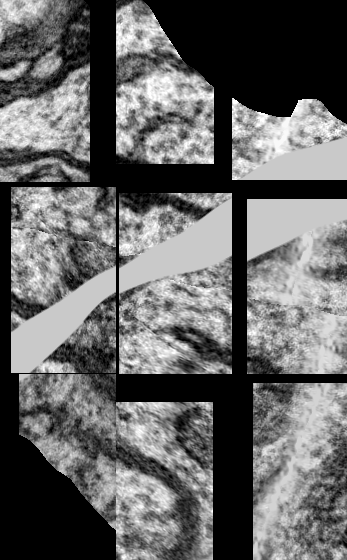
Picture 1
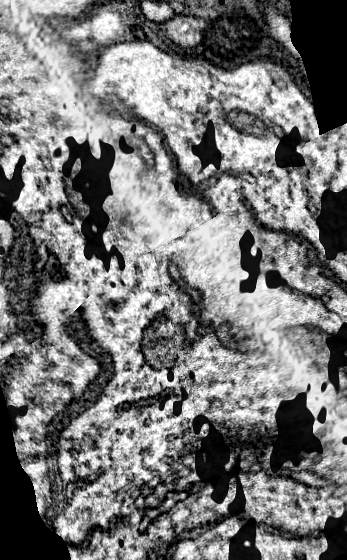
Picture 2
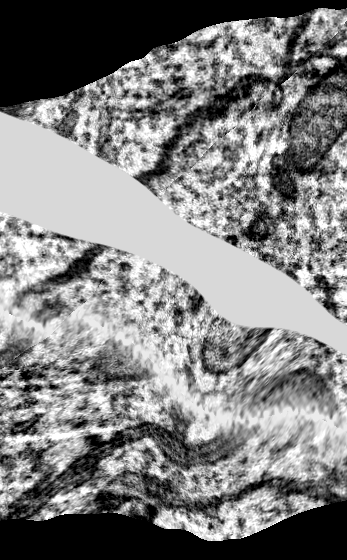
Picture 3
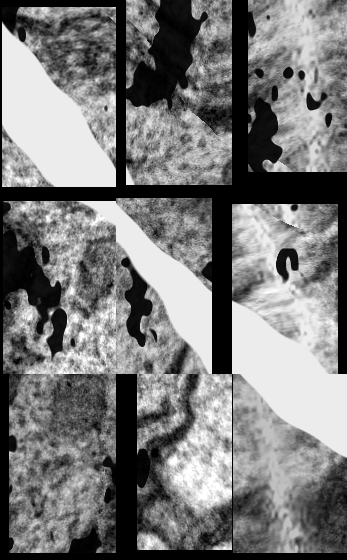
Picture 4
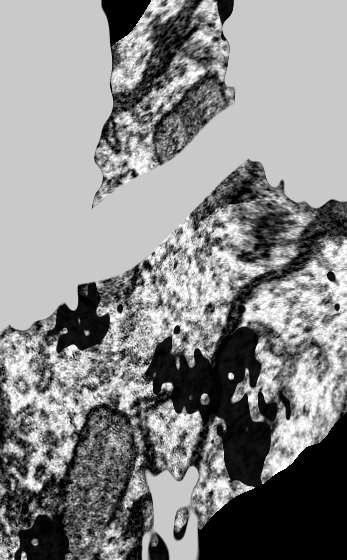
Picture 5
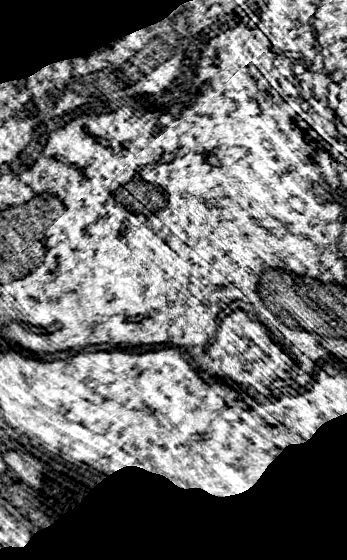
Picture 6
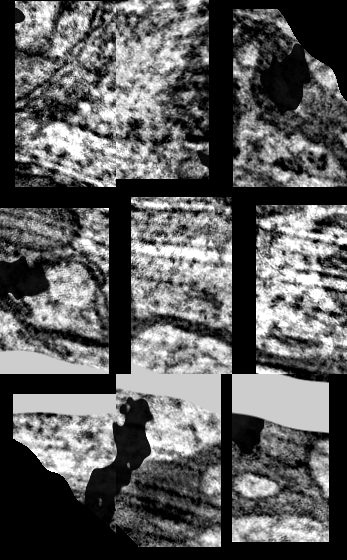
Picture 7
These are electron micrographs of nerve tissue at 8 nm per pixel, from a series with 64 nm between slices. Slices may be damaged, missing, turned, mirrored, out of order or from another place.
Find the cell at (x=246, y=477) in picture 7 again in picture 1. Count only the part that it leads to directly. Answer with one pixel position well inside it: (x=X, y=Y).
(x=11, y=72)

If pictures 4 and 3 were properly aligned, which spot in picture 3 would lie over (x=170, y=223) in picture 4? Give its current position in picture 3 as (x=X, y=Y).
(x=266, y=203)

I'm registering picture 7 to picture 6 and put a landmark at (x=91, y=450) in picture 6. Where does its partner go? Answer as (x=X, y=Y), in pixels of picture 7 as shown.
(x=163, y=452)

